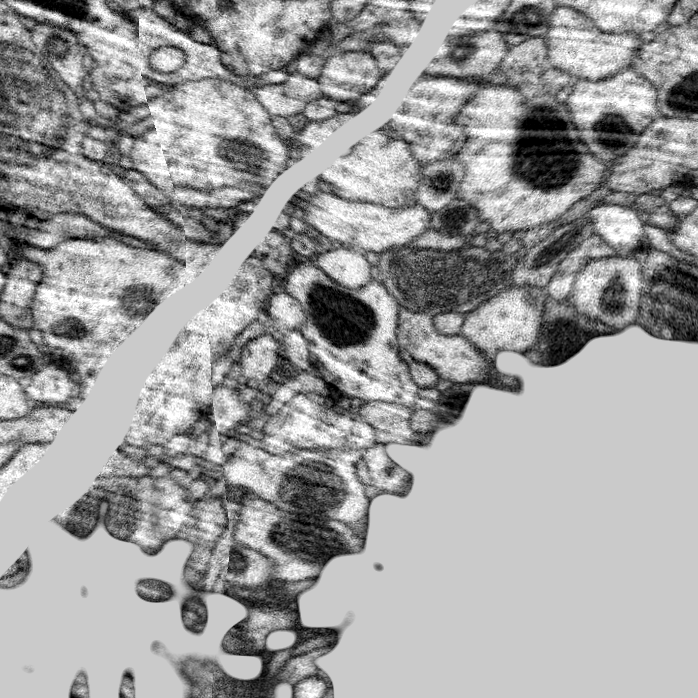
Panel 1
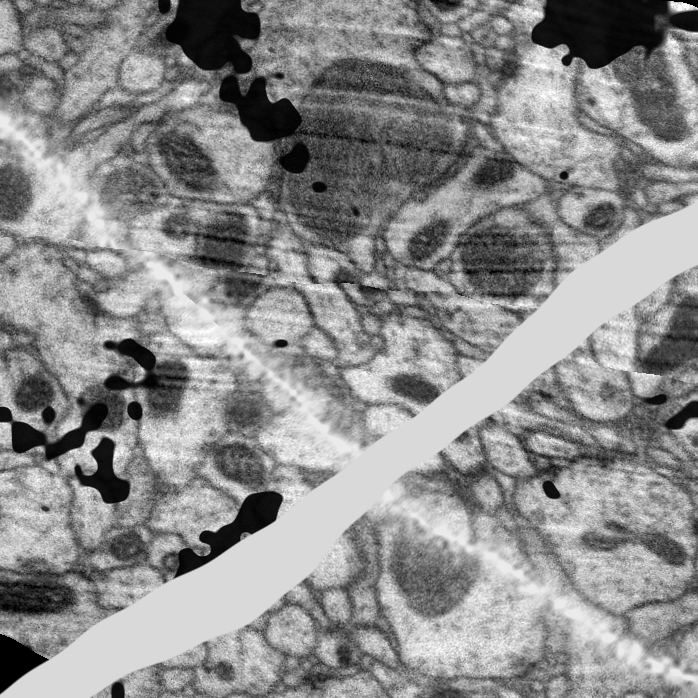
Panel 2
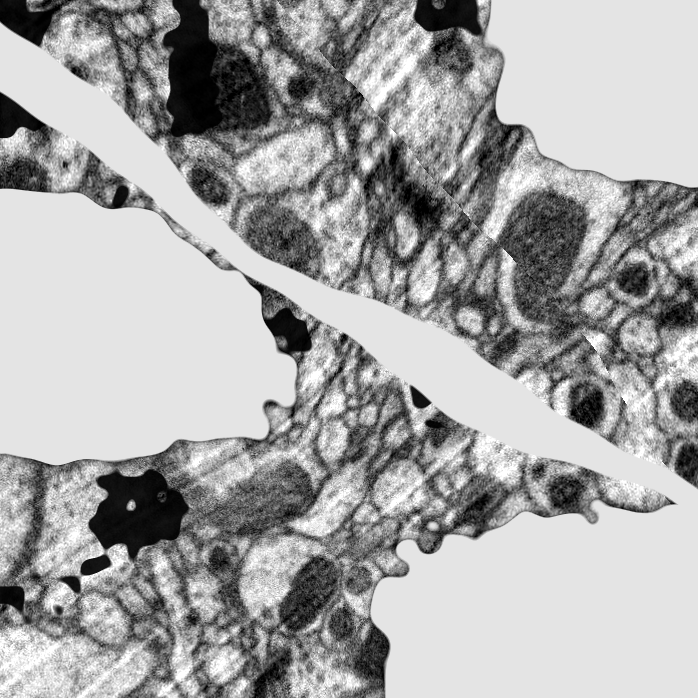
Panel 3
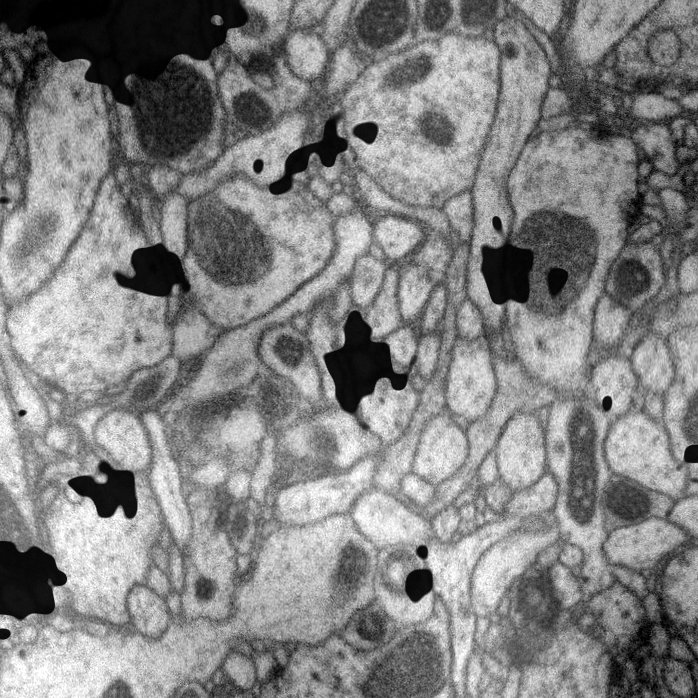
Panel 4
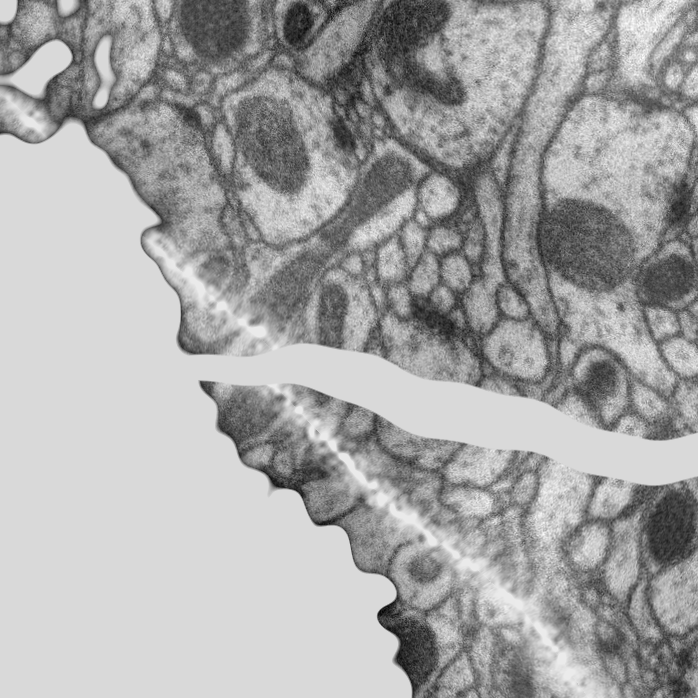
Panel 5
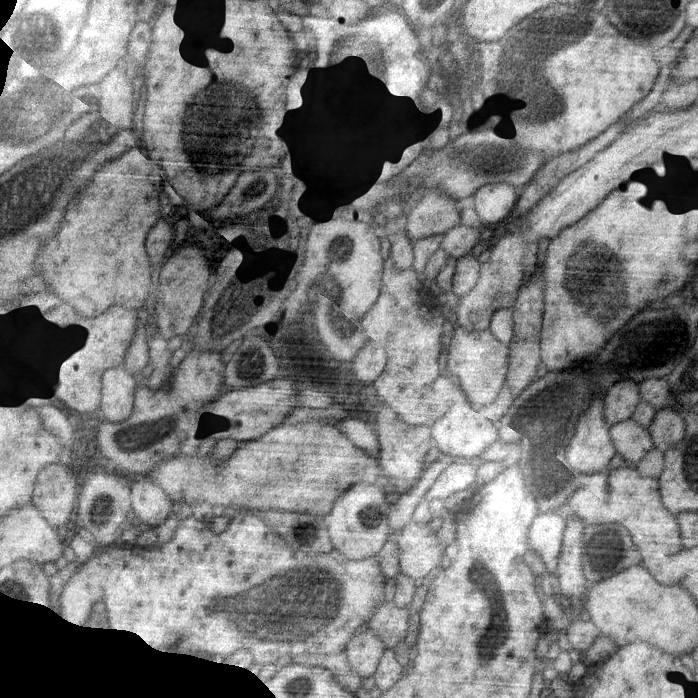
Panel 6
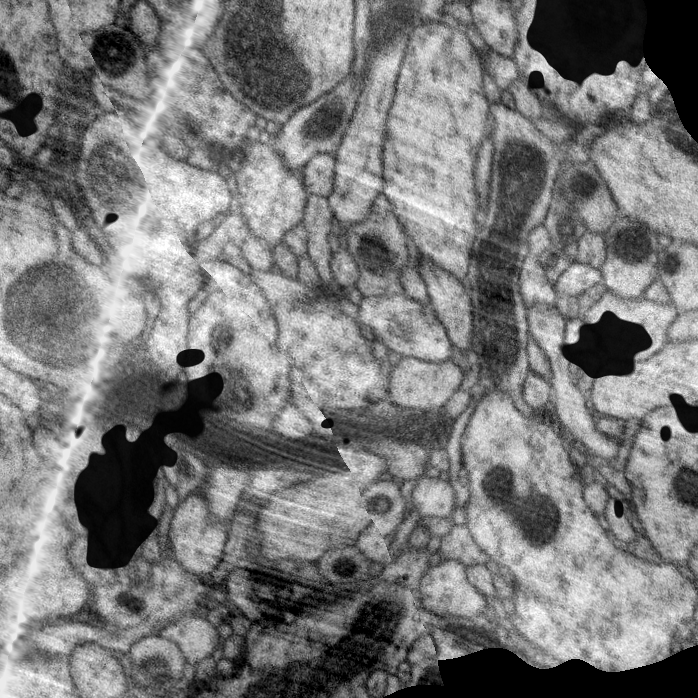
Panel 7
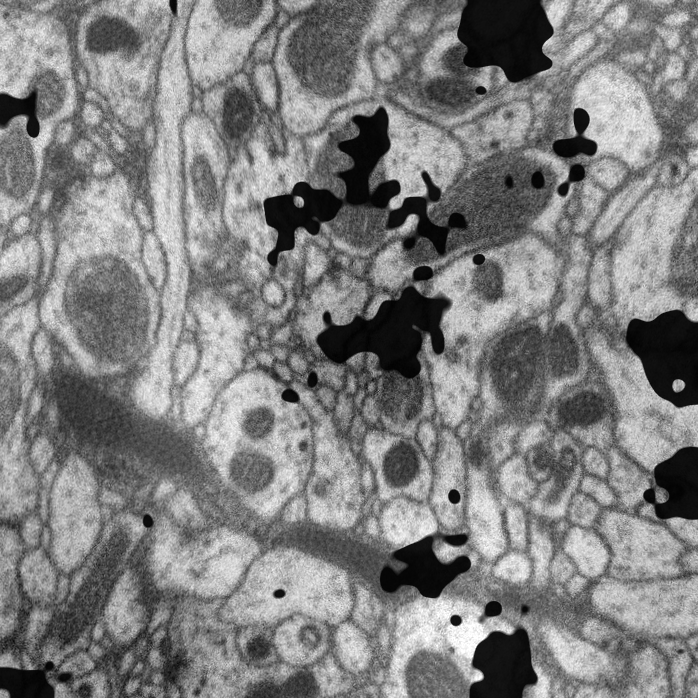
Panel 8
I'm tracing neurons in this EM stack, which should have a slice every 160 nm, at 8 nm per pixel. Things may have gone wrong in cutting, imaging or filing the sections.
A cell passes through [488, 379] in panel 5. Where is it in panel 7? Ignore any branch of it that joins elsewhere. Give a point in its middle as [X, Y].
[422, 385]

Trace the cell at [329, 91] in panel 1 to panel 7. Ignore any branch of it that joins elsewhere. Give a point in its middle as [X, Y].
[592, 248]

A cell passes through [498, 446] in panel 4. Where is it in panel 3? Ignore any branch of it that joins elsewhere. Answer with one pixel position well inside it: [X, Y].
[495, 454]

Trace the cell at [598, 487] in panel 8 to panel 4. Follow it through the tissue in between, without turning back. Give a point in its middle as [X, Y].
[615, 388]

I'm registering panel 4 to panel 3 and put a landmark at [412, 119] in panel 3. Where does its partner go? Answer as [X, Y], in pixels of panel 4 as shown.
[413, 170]

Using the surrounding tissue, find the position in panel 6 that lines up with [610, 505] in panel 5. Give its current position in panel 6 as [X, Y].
[555, 513]

